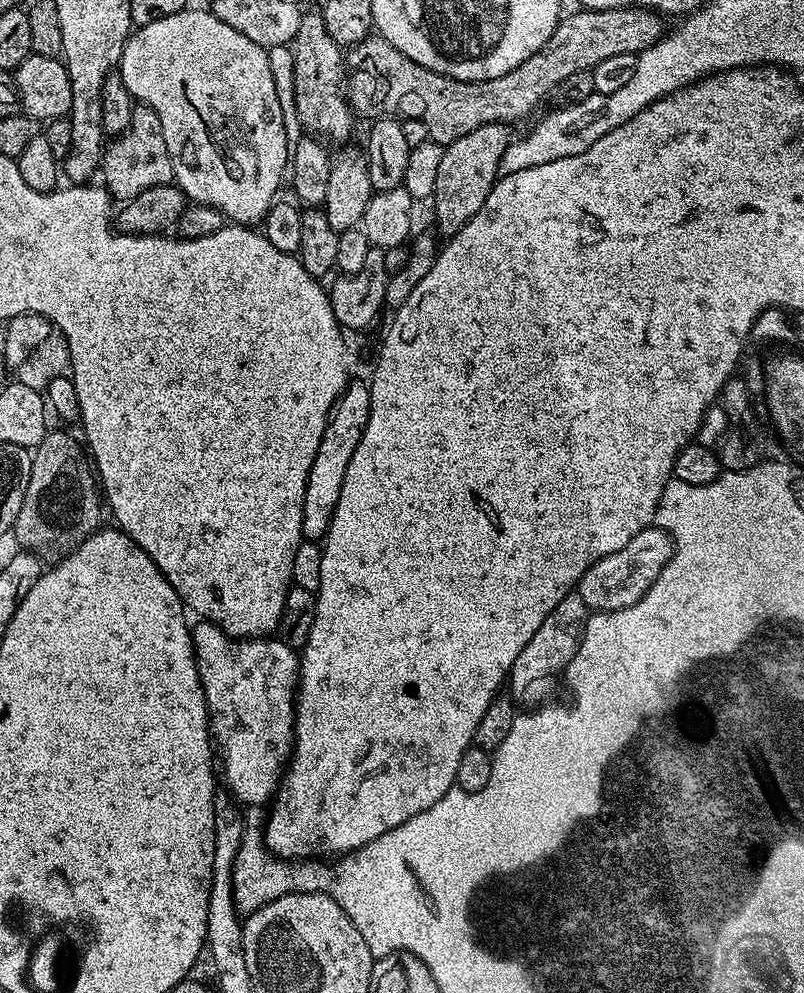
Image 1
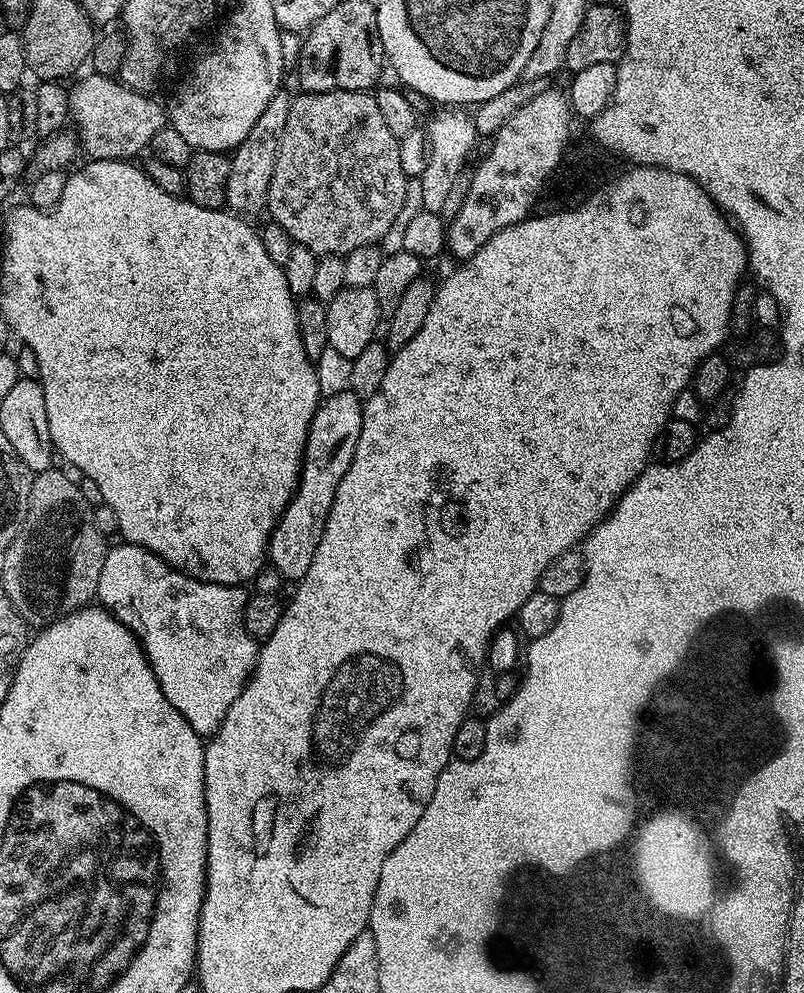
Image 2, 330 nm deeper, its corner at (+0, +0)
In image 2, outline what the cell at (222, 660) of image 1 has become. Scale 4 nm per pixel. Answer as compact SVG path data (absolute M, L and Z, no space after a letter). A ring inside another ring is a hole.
M120 542L117 548L109 547L102 562L102 574L98 578L96 600L136 633L144 647L144 655L162 686L166 702L170 702L170 706L174 706L174 710L178 710L178 714L190 722L200 737L211 738L222 726L230 706L234 706L242 694L256 666L258 642L244 625L246 592L240 586L202 582L184 572L165 568L161 556L155 556L137 544Z

